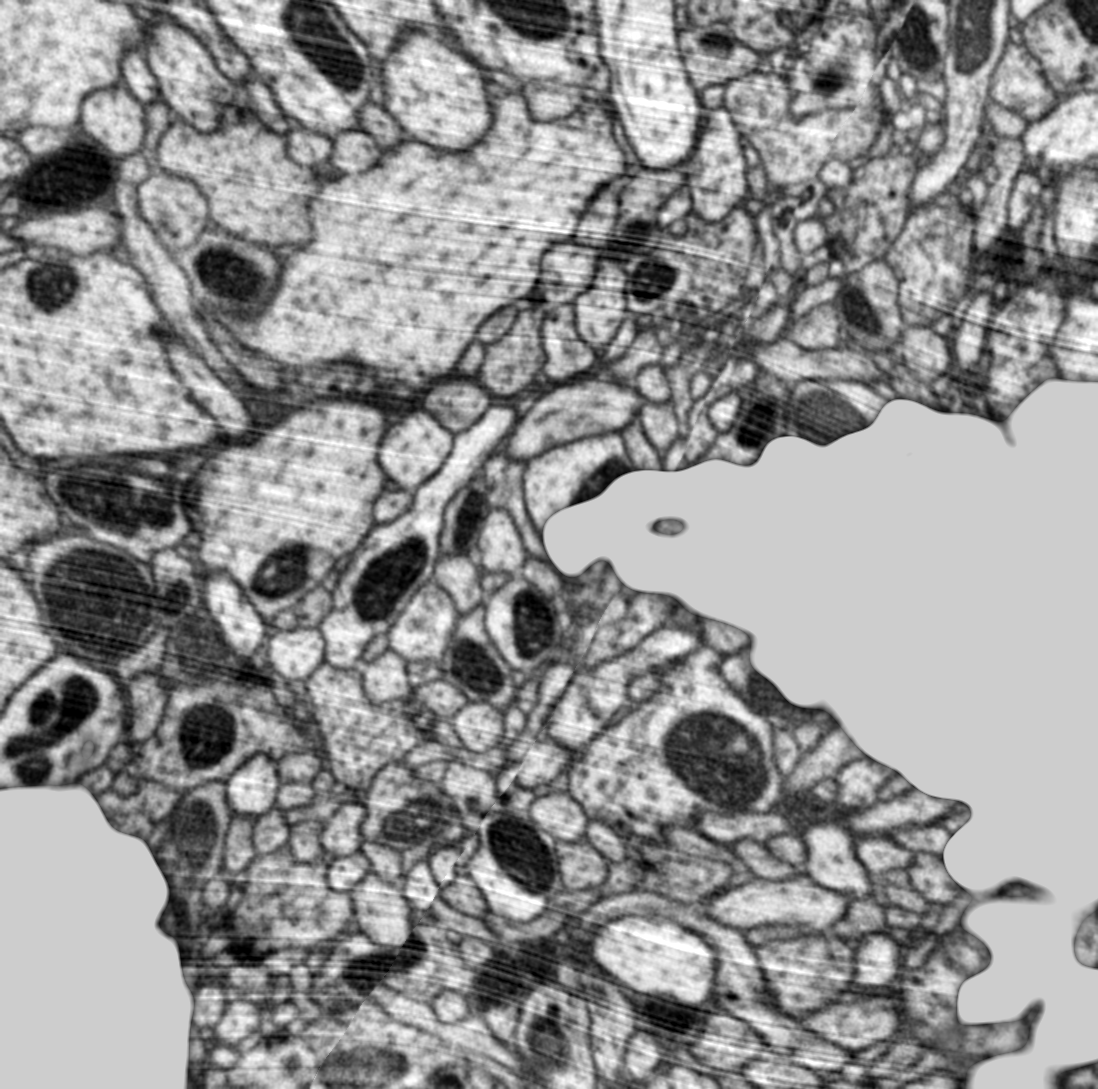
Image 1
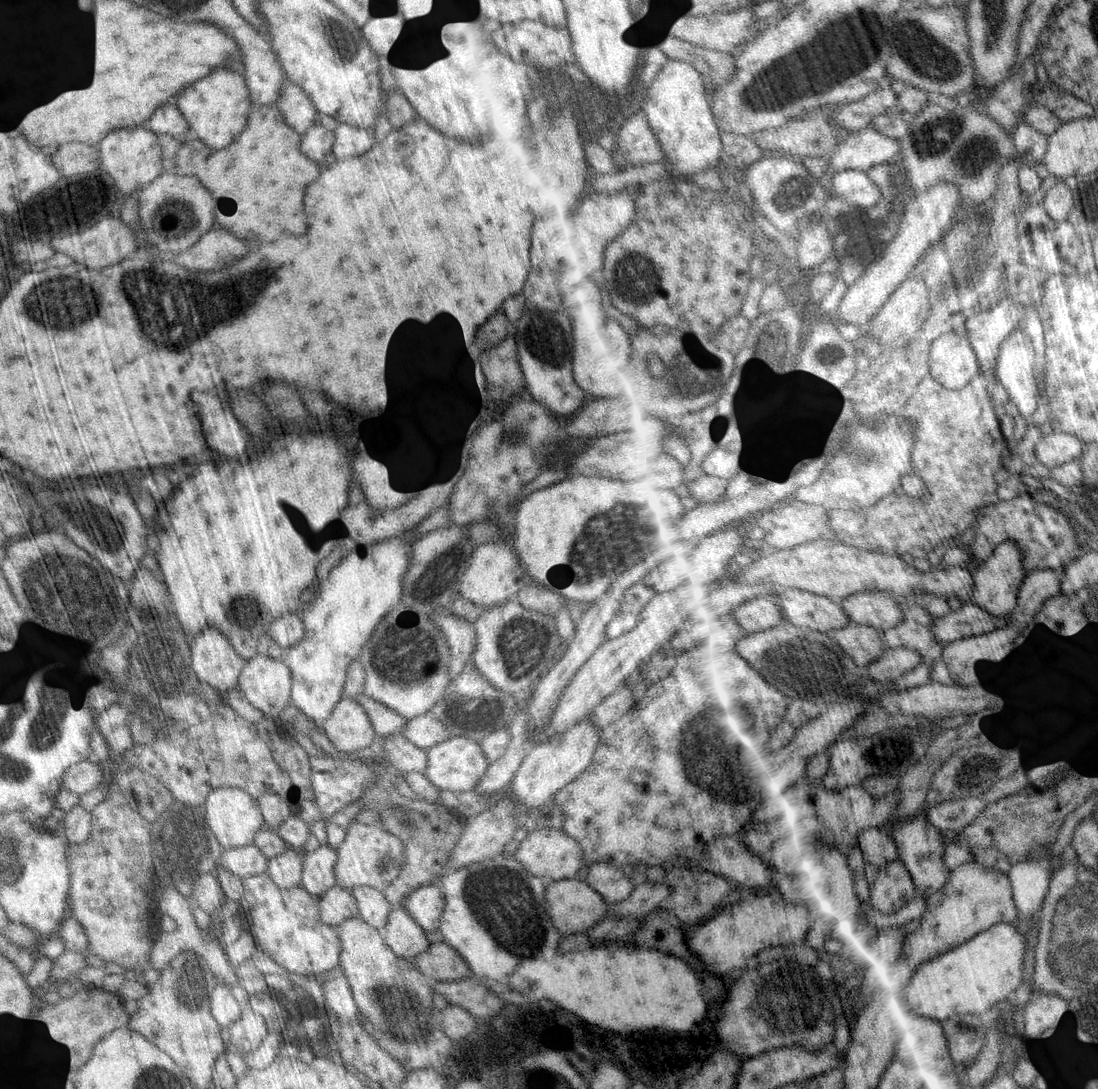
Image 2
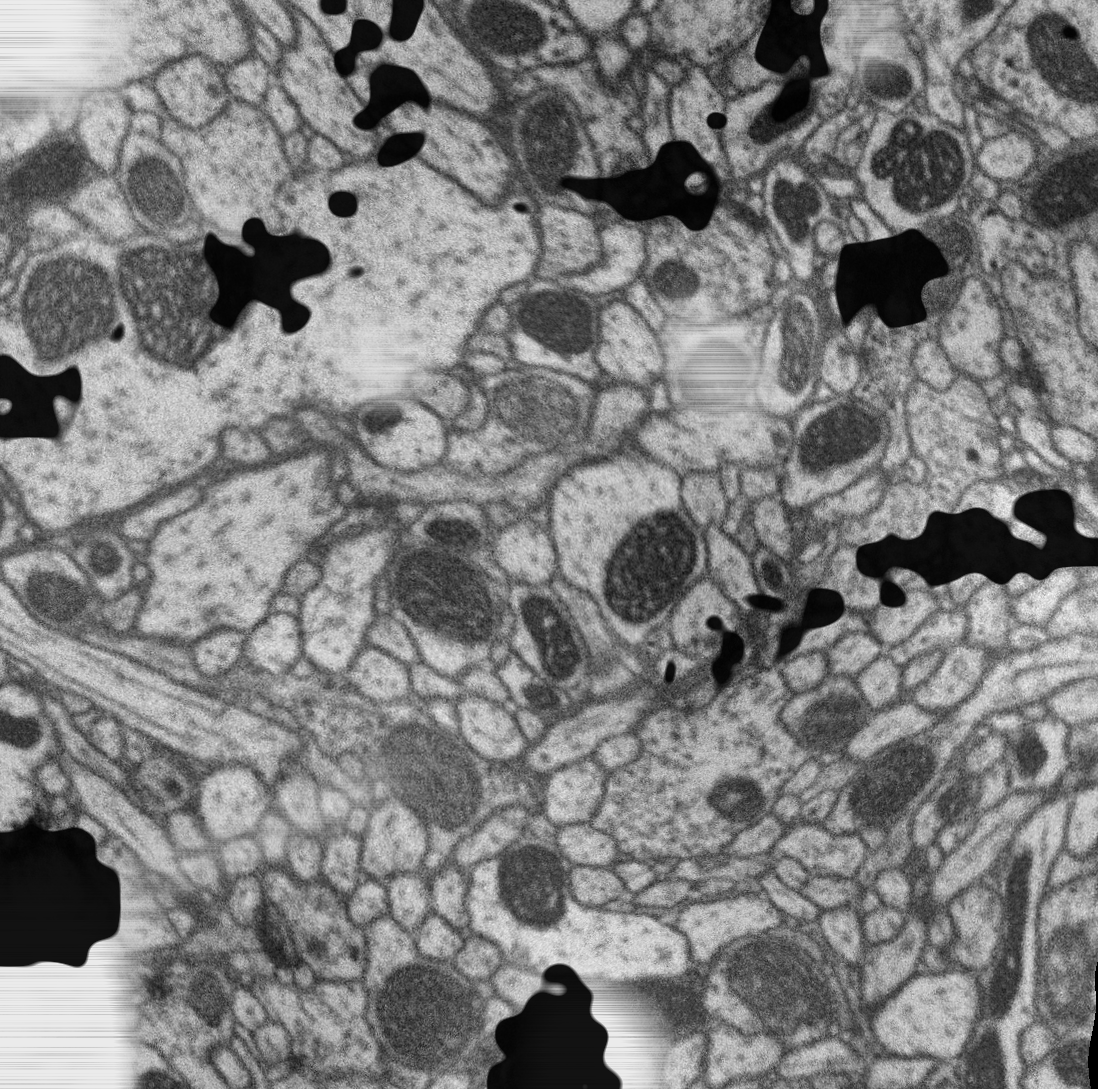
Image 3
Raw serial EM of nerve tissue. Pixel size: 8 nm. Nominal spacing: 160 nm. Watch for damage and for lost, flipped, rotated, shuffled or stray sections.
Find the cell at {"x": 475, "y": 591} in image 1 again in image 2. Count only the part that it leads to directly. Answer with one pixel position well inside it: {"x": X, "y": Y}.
{"x": 461, "y": 635}

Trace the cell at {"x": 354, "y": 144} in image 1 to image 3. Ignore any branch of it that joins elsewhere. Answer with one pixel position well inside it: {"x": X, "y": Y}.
{"x": 324, "y": 155}

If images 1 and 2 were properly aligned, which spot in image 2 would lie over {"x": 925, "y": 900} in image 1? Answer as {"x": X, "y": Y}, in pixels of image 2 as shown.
{"x": 883, "y": 895}

